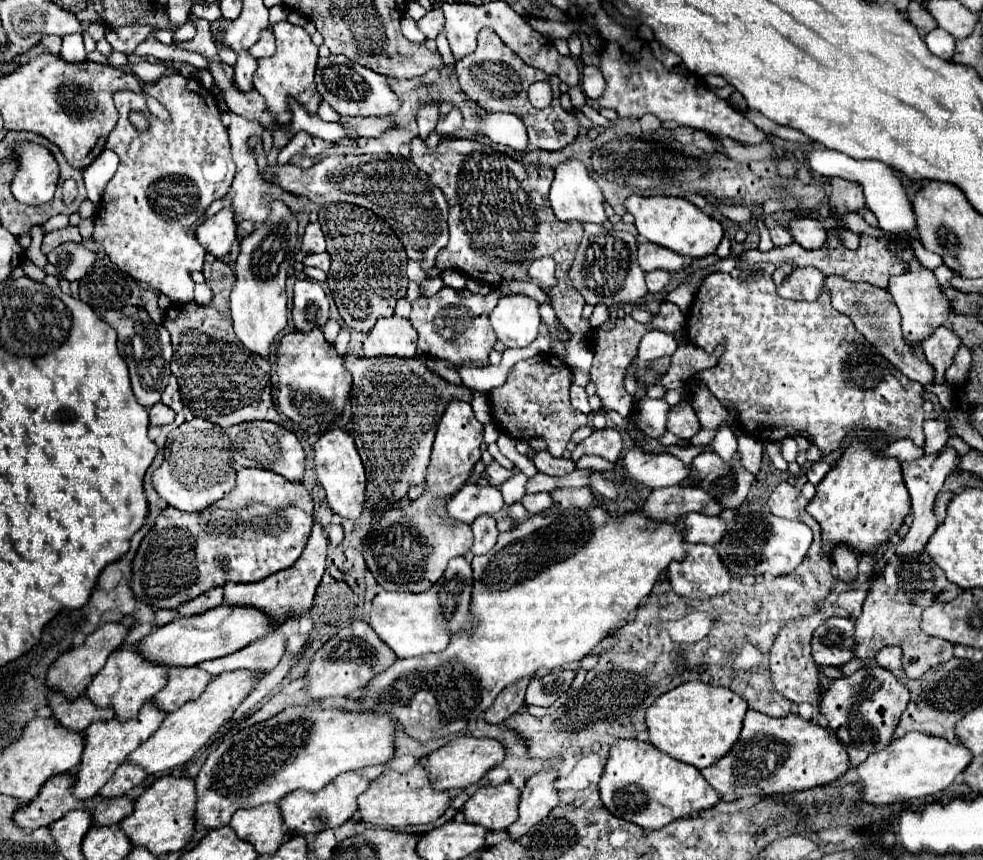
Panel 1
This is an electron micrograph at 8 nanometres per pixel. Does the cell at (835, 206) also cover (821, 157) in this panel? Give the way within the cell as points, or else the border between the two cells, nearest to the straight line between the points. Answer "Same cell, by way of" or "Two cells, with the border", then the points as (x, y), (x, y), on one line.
Two cells, with the border (829, 179), (840, 177), (858, 182), (863, 188), (865, 206)

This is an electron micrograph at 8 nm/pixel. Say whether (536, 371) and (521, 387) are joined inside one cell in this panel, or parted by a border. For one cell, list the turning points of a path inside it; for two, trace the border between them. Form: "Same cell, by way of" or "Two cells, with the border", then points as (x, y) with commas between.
Same cell, by way of (520, 372)

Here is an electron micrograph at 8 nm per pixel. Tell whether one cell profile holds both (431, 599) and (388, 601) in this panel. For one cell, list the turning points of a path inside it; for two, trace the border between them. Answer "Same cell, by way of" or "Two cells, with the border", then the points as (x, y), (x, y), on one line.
Same cell, by way of (409, 602)

